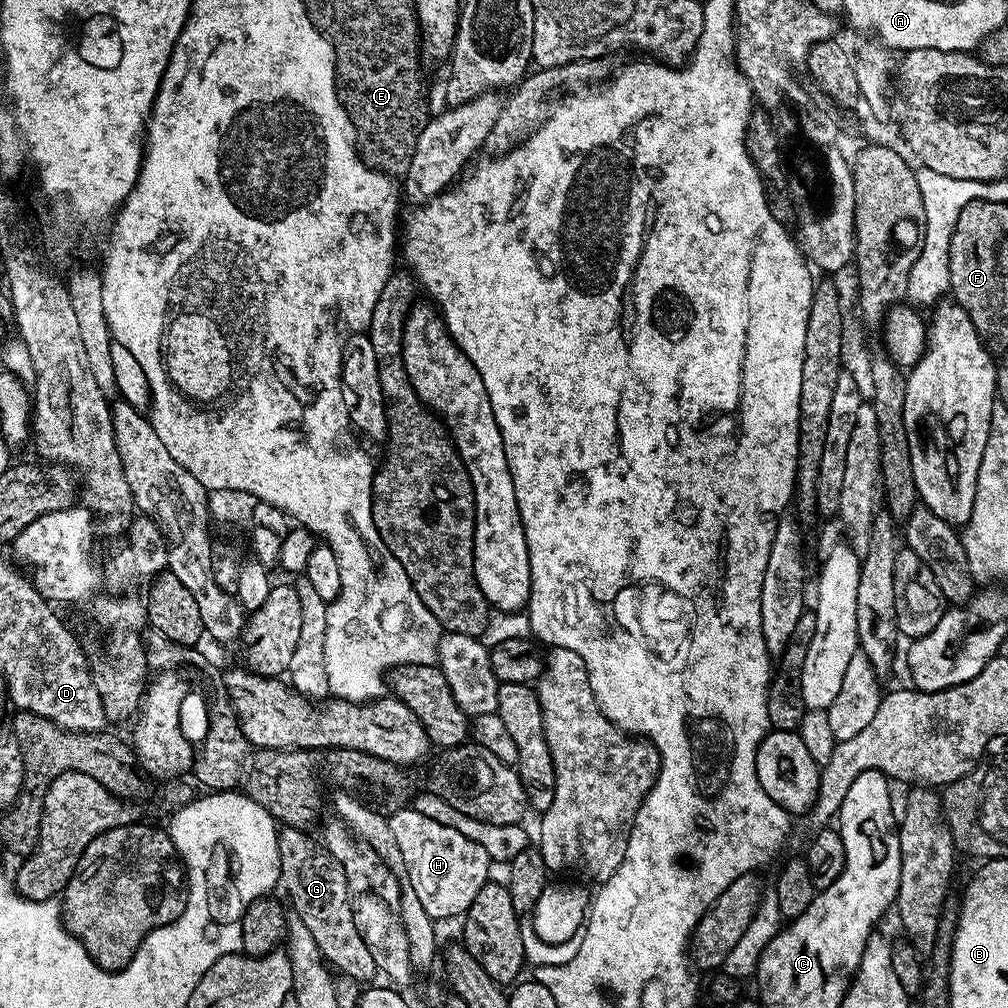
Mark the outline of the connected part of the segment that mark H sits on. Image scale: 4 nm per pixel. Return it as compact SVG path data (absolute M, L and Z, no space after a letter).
M412 806L395 809L387 817L387 822L390 834L394 834L394 842L398 842L398 850L402 854L404 872L408 876L407 887L418 894L422 910L426 910L433 922L448 920L451 916L463 917L470 902L474 902L478 890L489 883L490 859L486 850L478 842L472 842L465 835L458 834L457 830L426 818Z

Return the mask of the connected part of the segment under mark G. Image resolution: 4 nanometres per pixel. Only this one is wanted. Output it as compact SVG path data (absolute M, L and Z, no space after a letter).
M290 827L277 833L281 887L285 888L290 898L293 913L313 935L325 963L361 984L369 983L377 976L378 969L354 926L349 871L343 861L333 858L328 849L318 844L313 846L306 835L303 829Z

